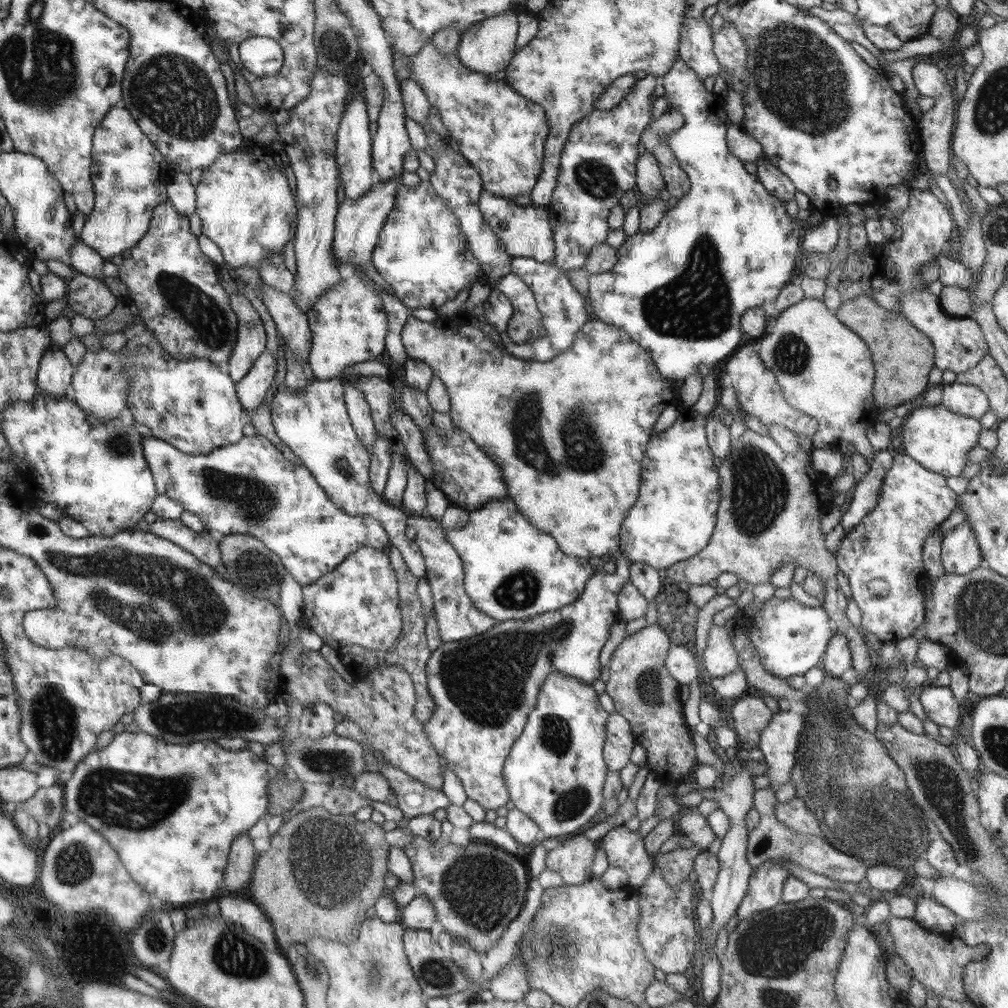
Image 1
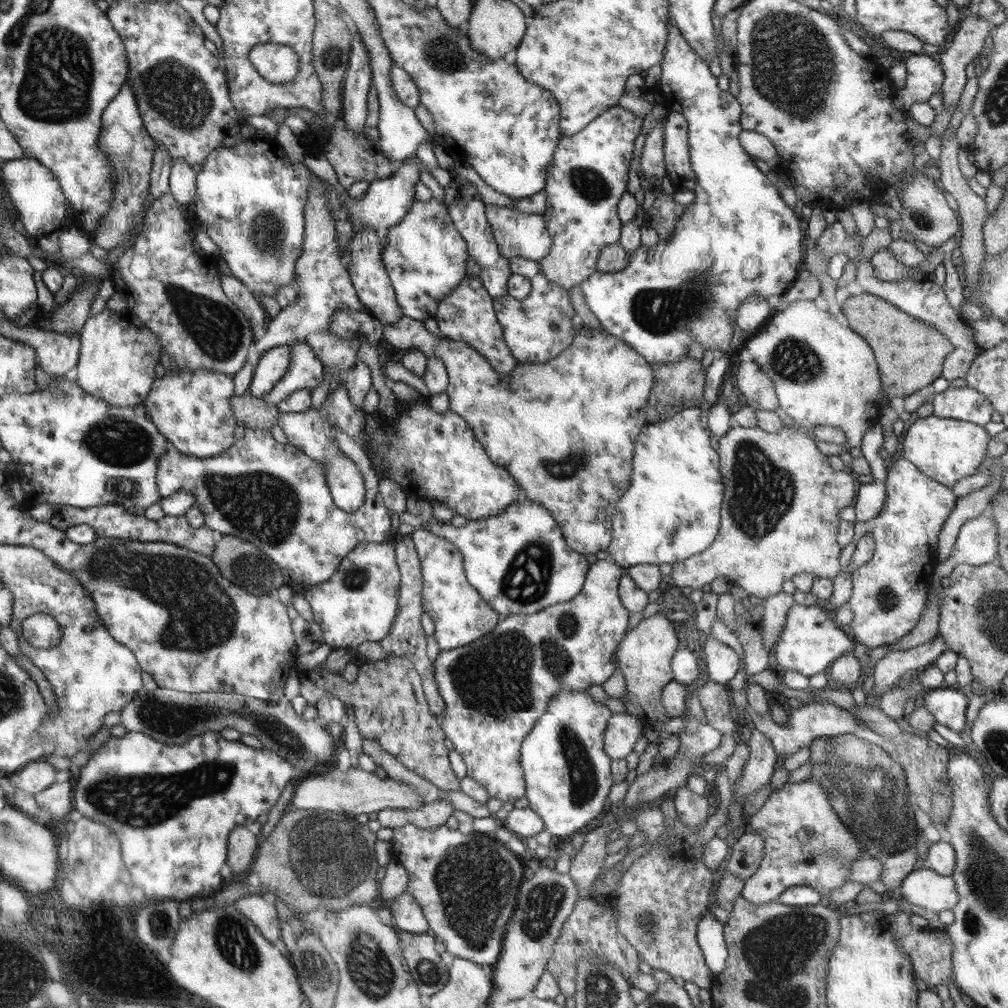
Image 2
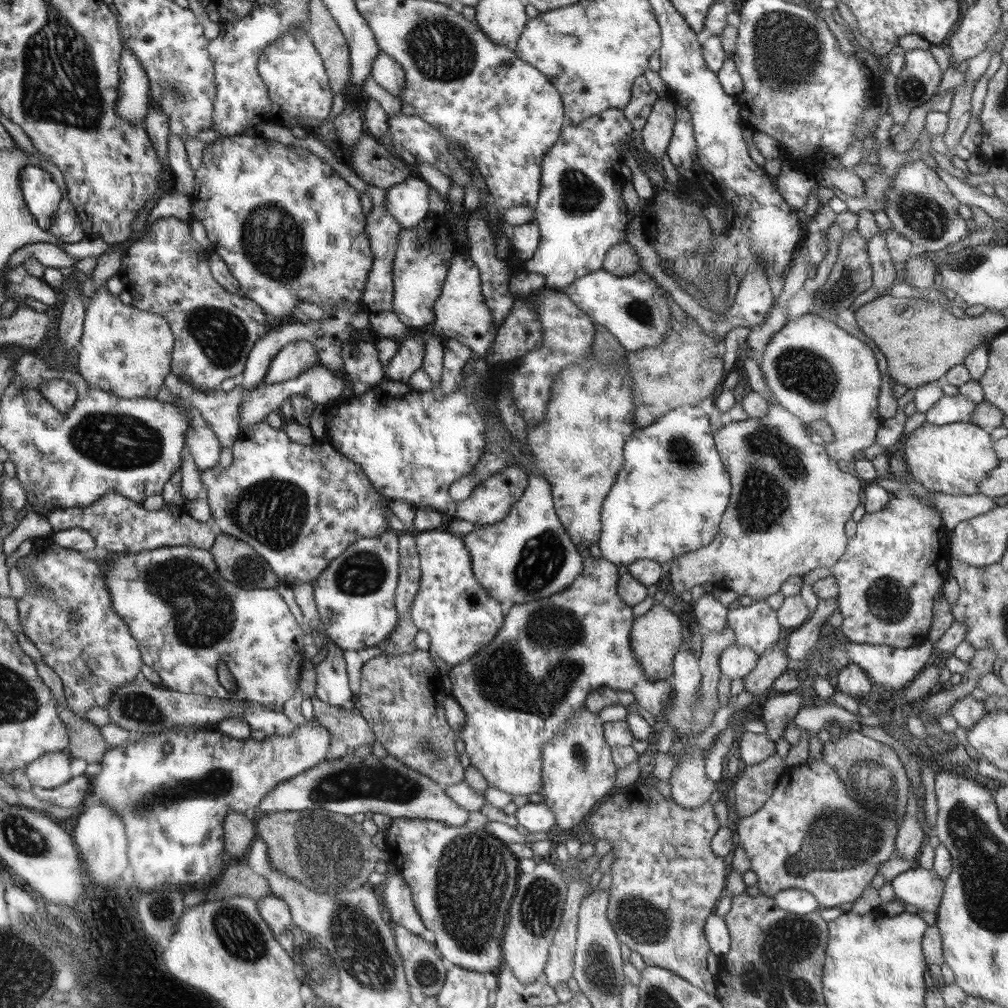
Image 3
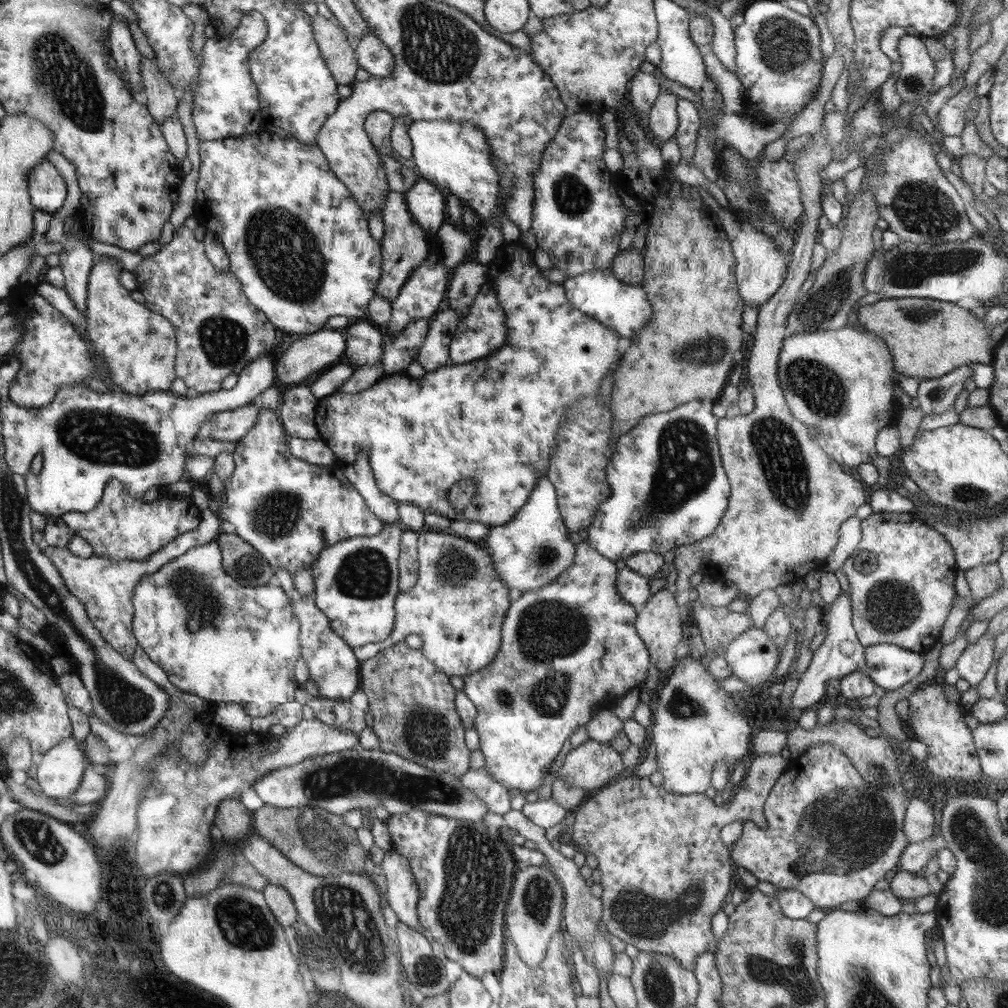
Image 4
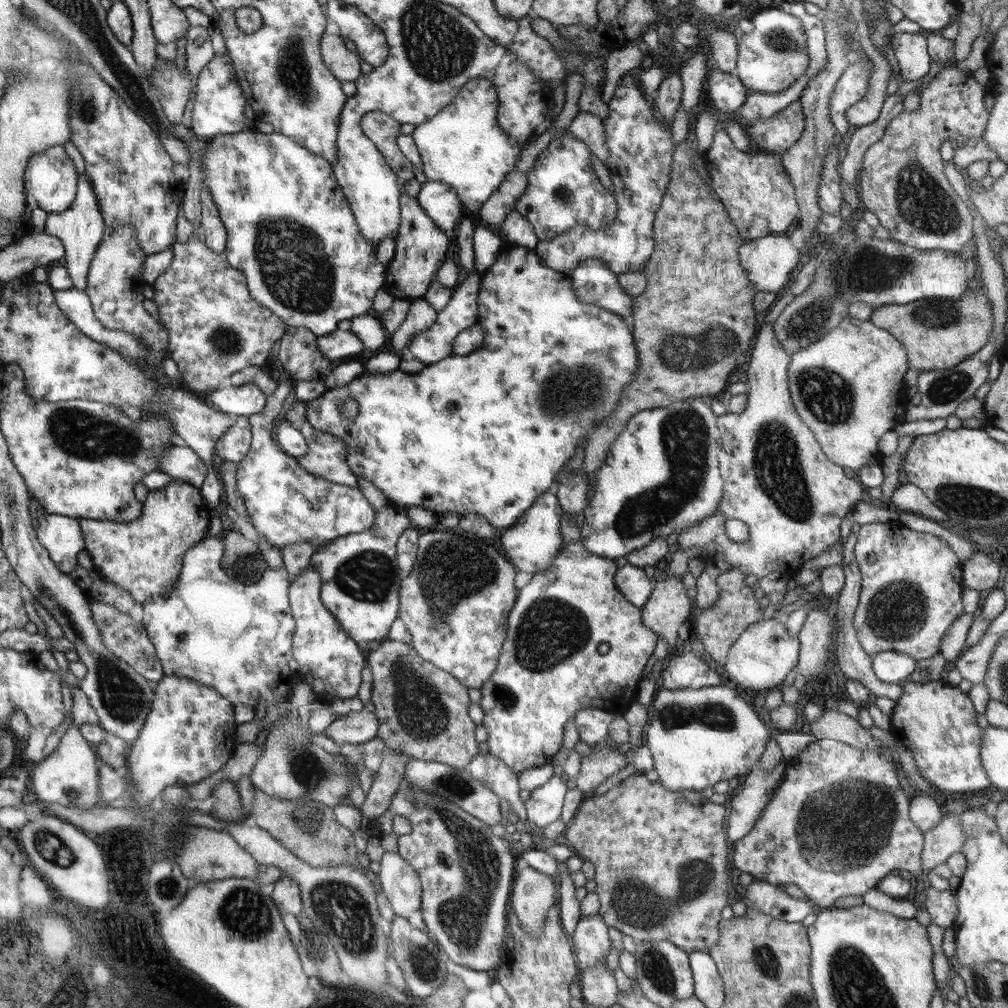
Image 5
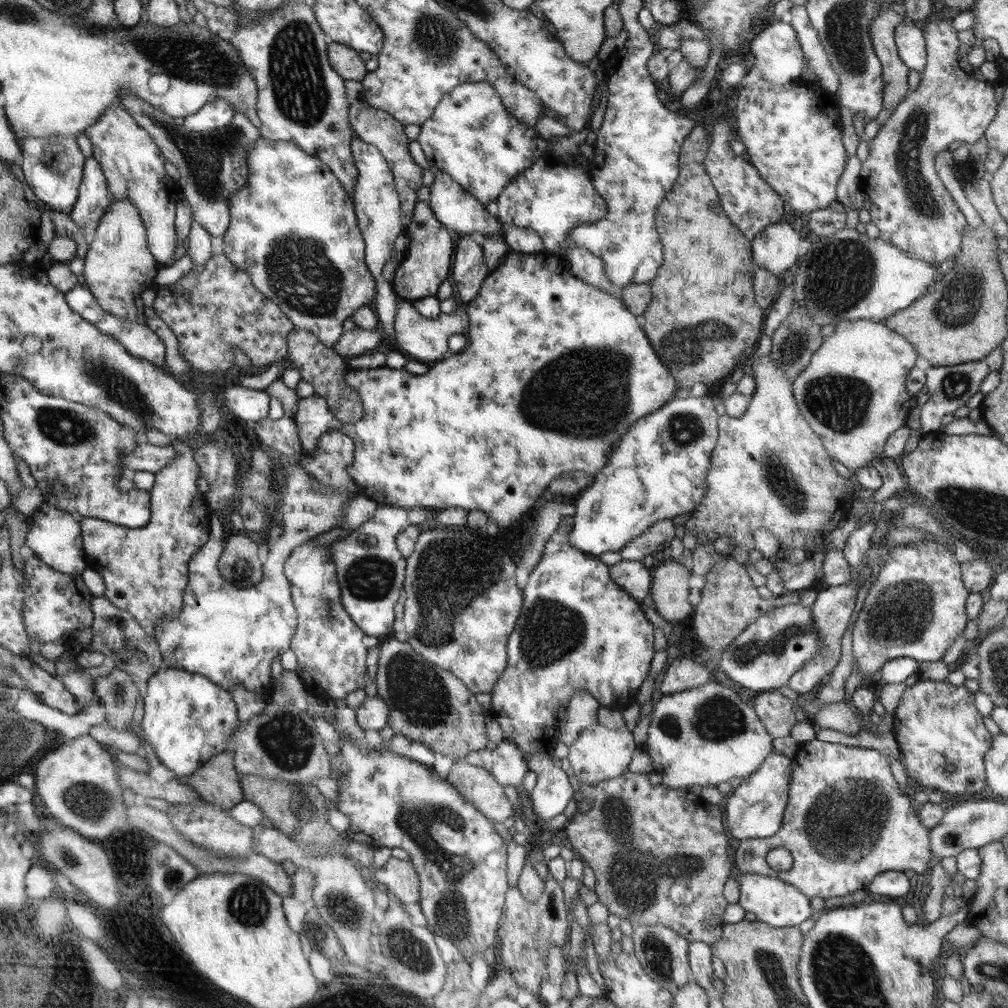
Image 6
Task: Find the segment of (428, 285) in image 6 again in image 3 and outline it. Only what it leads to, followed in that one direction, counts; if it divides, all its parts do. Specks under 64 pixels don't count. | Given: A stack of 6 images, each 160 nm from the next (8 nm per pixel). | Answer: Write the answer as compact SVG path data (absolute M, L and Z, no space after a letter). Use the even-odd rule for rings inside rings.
M310 134L304 140L300 140L302 148L309 148L310 152L313 152L316 156L320 156L322 160L328 161L330 165L338 173L341 173L343 177L354 188L357 188L359 192L364 191L370 195L372 201L372 212L366 216L368 224L366 231L368 231L369 240L371 243L372 251L374 252L374 264L372 264L372 270L369 272L368 284L364 290L364 294L361 296L364 309L369 313L372 312L384 312L385 310L393 310L393 268L395 254L398 252L398 246L400 246L400 234L402 232L401 224L398 224L397 220L394 220L393 216L390 216L389 206L387 206L386 196L388 192L385 192L384 188L378 188L372 184L368 184L361 179L348 165L341 163L339 158L324 144L319 138Z

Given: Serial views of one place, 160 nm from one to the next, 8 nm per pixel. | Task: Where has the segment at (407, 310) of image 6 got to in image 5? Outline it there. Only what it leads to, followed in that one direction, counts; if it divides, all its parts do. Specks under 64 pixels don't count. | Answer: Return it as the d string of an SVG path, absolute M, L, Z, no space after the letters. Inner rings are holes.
M480 273L462 278L459 285L453 289L450 302L440 312L437 312L435 323L425 331L414 335L407 349L407 355L417 358L425 365L434 364L439 360L444 360L447 356L453 355L453 342L456 335L477 322L477 298L480 285Z

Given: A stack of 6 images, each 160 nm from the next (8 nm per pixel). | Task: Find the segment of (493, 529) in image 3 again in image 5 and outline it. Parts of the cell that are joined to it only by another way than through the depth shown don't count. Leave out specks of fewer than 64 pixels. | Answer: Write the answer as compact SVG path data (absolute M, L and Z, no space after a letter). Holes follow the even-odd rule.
M546 491L542 496L538 496L534 504L527 508L511 527L503 529L499 545L506 551L506 559L520 572L534 574L546 570L564 546L560 534L562 515L562 507L553 493Z

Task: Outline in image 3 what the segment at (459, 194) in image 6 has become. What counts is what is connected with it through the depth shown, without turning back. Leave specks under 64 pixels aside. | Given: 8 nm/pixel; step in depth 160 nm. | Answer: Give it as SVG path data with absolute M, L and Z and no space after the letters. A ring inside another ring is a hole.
M414 174L393 187L385 189L390 216L401 224L402 229L420 226L432 213L429 209L428 191L430 185Z

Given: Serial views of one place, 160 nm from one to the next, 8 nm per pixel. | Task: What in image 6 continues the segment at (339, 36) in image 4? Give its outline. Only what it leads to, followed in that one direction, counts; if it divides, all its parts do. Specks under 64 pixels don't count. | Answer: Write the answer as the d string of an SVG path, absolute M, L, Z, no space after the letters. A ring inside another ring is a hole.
M331 41L328 55L333 68L346 80L361 82L368 75L368 70L364 68L364 60L358 56L357 49Z

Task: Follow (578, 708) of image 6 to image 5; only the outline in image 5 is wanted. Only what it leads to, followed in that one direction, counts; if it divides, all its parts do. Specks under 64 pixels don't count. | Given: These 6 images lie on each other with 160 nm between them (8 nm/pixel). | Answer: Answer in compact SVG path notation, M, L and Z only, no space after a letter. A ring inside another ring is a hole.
M581 708L575 714L575 724L582 742L592 745L609 738L609 726L614 713L600 708Z

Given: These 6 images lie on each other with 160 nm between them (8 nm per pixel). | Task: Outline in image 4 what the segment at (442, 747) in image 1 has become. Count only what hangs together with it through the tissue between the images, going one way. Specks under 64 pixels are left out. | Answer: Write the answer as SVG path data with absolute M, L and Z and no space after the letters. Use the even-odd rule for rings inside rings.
M583 541L576 544L574 564L570 565L570 568L562 572L554 582L530 592L525 592L518 600L510 603L510 608L506 611L501 626L501 643L491 663L479 671L463 676L464 692L472 700L477 710L473 728L476 729L480 739L479 749L486 761L485 769L494 780L497 780L509 790L520 790L525 795L536 793L537 788L542 786L546 775L549 774L548 770L550 770L554 758L564 748L564 742L572 736L574 730L584 726L593 717L592 711L596 710L596 708L610 708L612 704L617 703L618 700L630 693L634 687L639 688L648 678L648 666L650 666L651 658L646 645L638 636L634 626L637 613L634 611L634 606L622 600L616 590L615 582L620 567L621 565L601 556L587 542Z

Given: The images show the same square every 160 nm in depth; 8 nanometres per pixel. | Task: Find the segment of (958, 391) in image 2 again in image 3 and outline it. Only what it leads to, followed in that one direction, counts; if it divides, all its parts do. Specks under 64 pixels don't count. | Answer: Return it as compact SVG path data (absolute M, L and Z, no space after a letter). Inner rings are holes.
M963 394L944 396L926 412L926 422L943 426L944 424L970 423L972 413L978 403L966 398Z

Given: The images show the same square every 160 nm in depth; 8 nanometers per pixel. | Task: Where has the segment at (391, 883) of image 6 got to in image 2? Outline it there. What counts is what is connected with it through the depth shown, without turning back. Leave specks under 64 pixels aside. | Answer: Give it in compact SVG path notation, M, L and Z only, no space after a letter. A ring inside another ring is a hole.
M402 893L387 906L393 914L395 928L400 931L421 935L430 930L424 911L410 894Z

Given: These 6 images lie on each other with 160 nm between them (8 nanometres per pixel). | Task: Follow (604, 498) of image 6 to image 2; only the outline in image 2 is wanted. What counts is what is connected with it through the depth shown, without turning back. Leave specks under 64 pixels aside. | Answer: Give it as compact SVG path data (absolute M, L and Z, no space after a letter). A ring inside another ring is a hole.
M686 408L656 424L648 424L634 442L630 487L616 503L612 519L612 540L607 549L609 559L621 567L638 564L670 564L687 560L708 549L718 536L724 482L720 473L720 458L710 445L709 412Z

